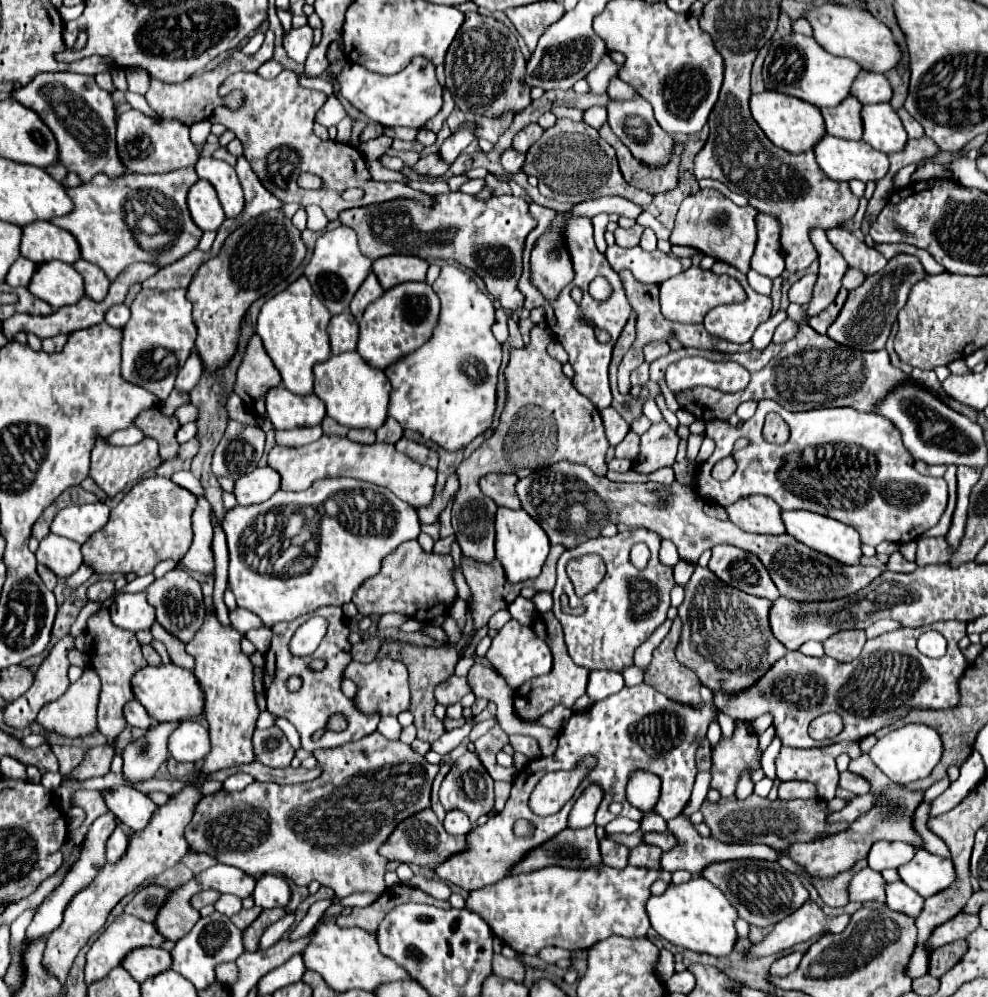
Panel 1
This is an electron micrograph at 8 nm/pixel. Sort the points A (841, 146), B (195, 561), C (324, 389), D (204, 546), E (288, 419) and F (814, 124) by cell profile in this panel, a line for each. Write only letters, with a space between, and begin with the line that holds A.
A
B D
C
E
F

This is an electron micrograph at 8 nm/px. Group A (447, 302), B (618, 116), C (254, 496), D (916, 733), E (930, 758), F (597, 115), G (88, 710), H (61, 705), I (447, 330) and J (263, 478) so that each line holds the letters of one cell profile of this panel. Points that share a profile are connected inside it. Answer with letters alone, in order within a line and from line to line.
A I
B
C J
D E
F
G H

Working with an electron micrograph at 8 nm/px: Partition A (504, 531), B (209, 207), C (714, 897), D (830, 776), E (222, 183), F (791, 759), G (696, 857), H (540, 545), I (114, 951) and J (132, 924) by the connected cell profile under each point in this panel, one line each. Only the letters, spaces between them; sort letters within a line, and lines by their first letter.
A H
B
C
D F
E
G
I J

